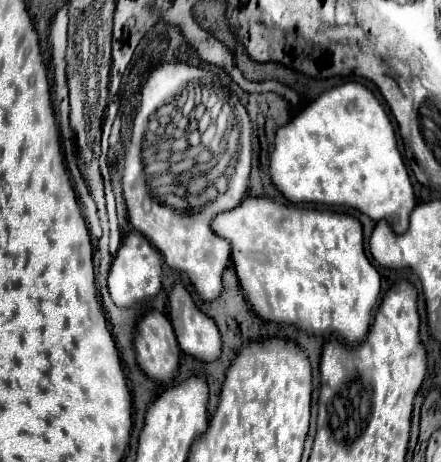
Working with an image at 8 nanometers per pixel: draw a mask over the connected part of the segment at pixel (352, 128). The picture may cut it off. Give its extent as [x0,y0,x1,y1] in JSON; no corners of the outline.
[269,81,415,233]

